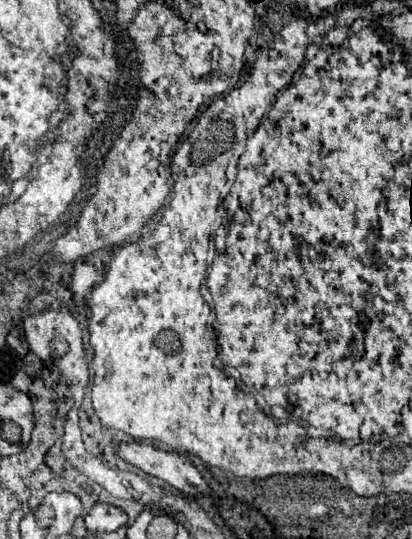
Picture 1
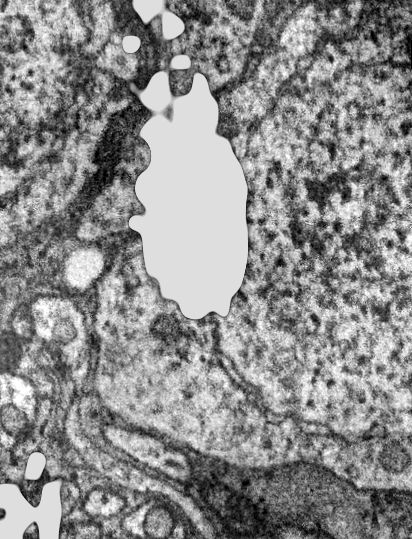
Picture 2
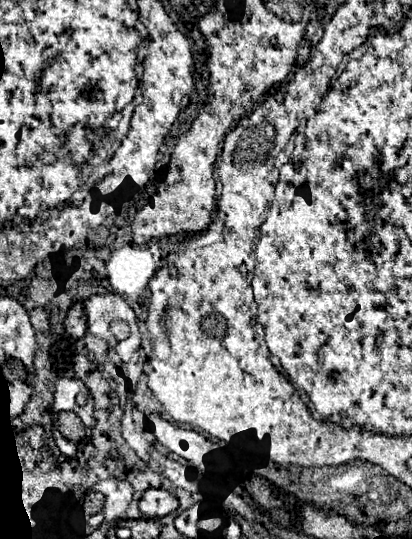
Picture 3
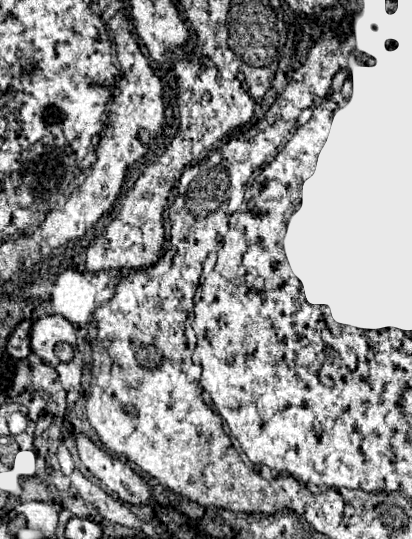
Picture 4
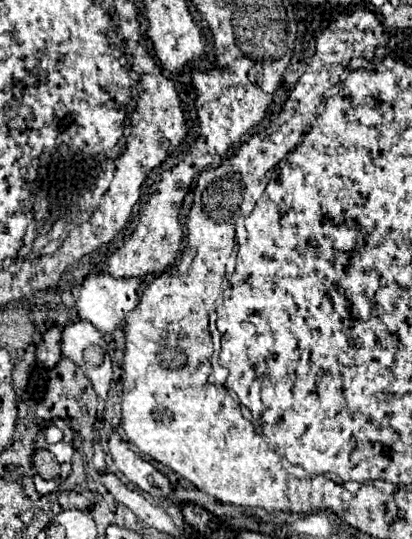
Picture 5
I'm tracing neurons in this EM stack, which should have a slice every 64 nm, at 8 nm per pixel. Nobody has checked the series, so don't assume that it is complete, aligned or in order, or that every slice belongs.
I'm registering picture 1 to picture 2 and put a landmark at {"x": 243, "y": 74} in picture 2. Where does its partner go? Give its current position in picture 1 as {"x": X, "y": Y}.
{"x": 236, "y": 83}

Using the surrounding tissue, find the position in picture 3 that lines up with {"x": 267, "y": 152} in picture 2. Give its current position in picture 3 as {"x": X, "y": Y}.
{"x": 315, "y": 149}

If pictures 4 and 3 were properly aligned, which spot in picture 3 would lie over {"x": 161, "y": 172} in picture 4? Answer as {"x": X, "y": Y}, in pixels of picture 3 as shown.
{"x": 203, "y": 138}

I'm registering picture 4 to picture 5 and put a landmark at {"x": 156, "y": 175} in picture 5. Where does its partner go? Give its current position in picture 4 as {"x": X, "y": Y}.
{"x": 139, "y": 171}

